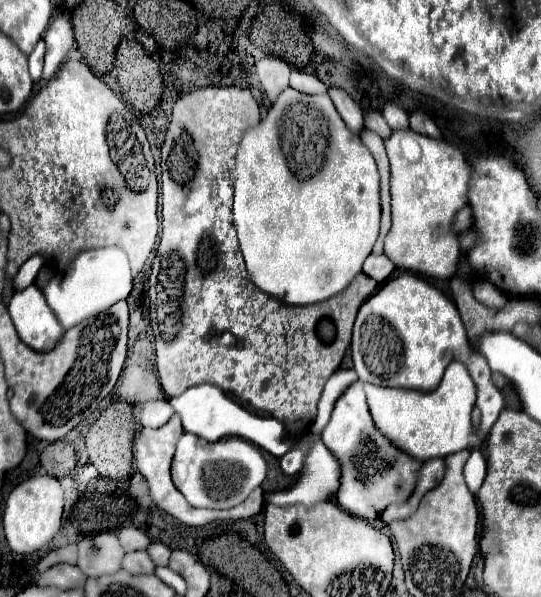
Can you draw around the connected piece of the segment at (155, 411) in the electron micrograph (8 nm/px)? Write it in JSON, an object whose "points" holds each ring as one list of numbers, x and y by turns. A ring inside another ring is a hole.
{"points":[[149,400,143,406,141,424,147,428,161,428,163,424,167,424,167,420,171,420,173,414,175,410,167,400]]}

